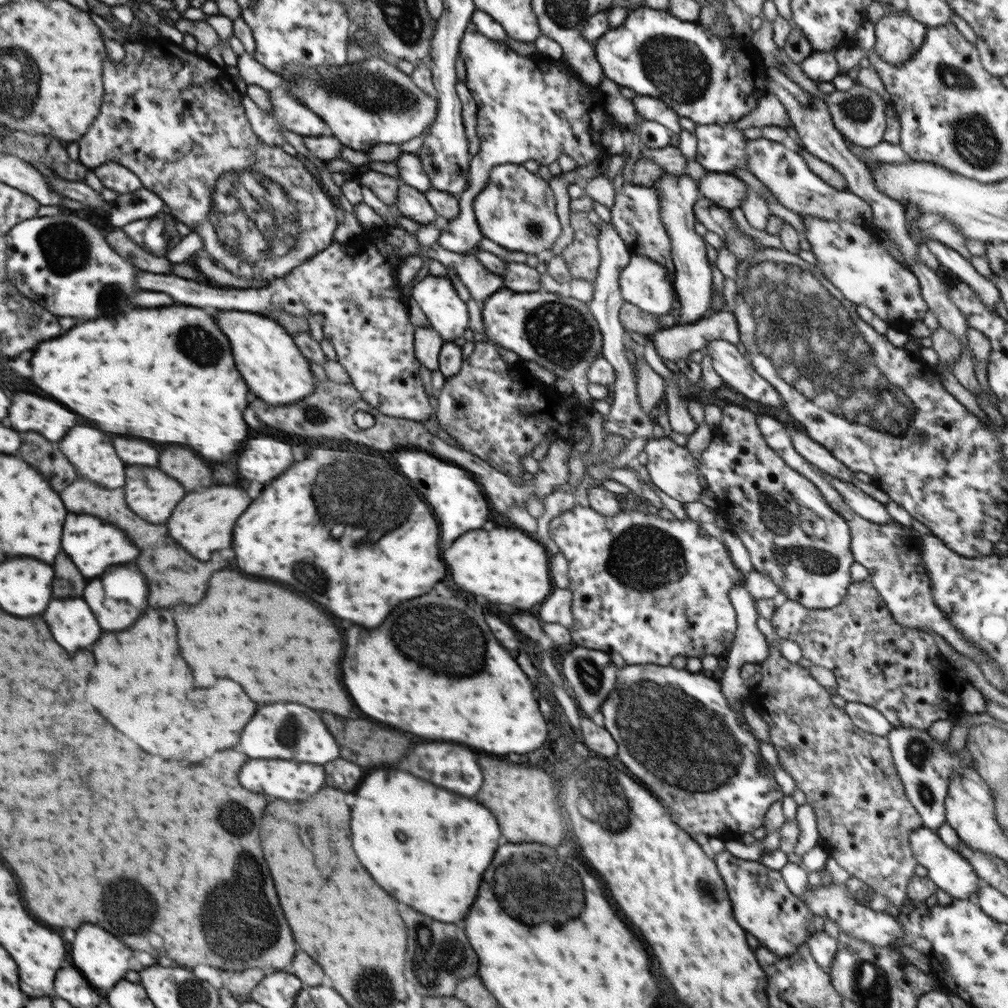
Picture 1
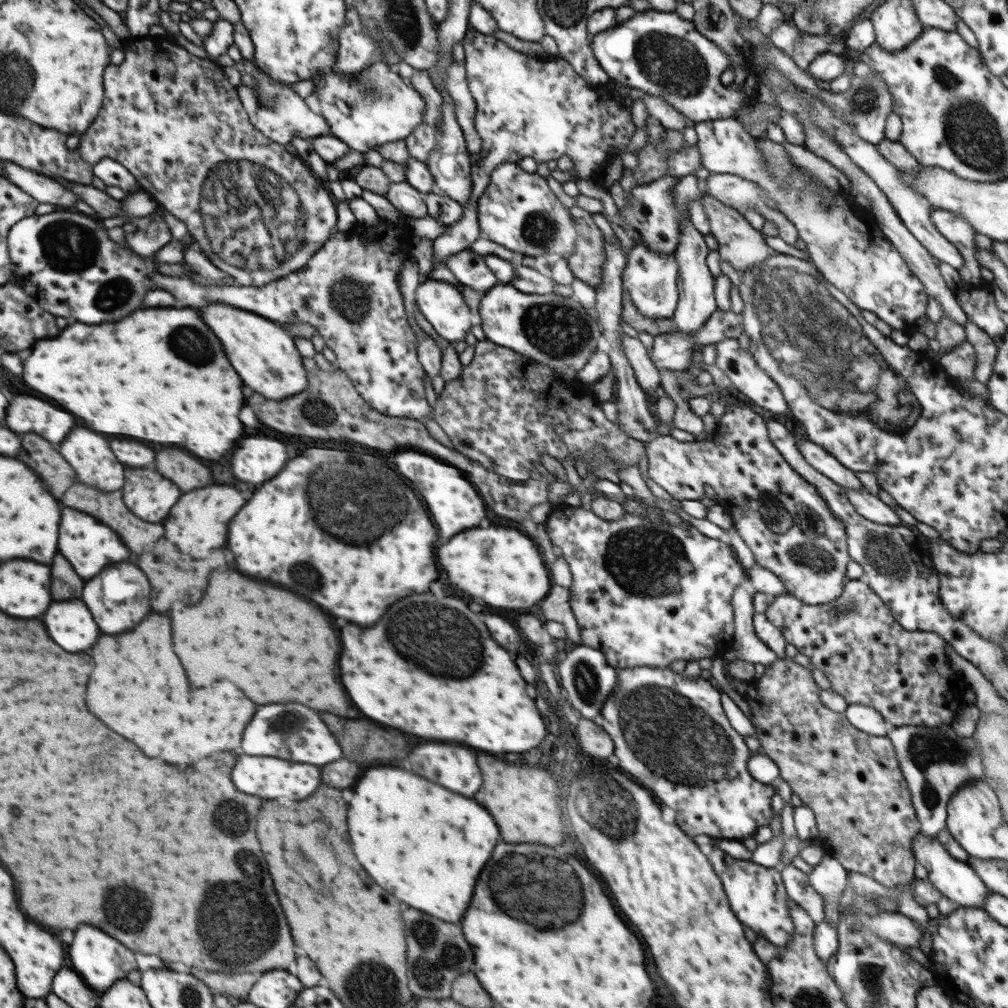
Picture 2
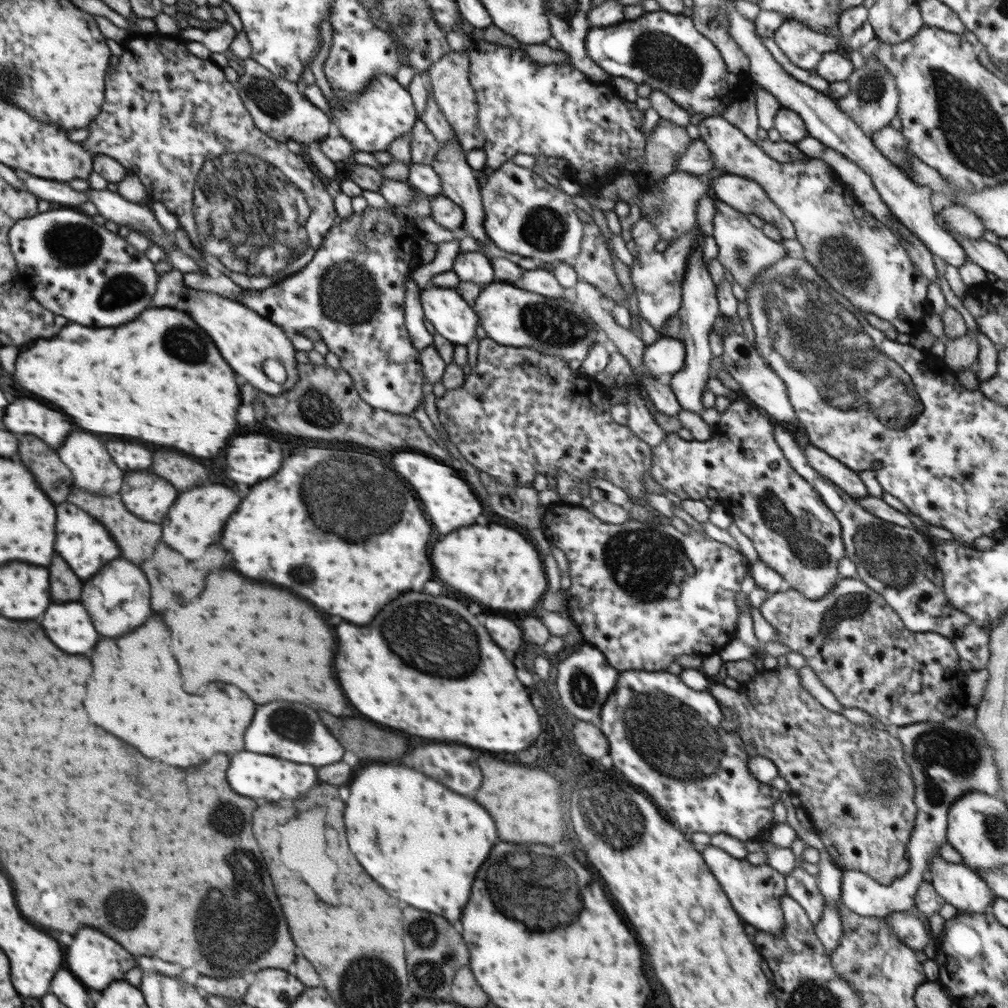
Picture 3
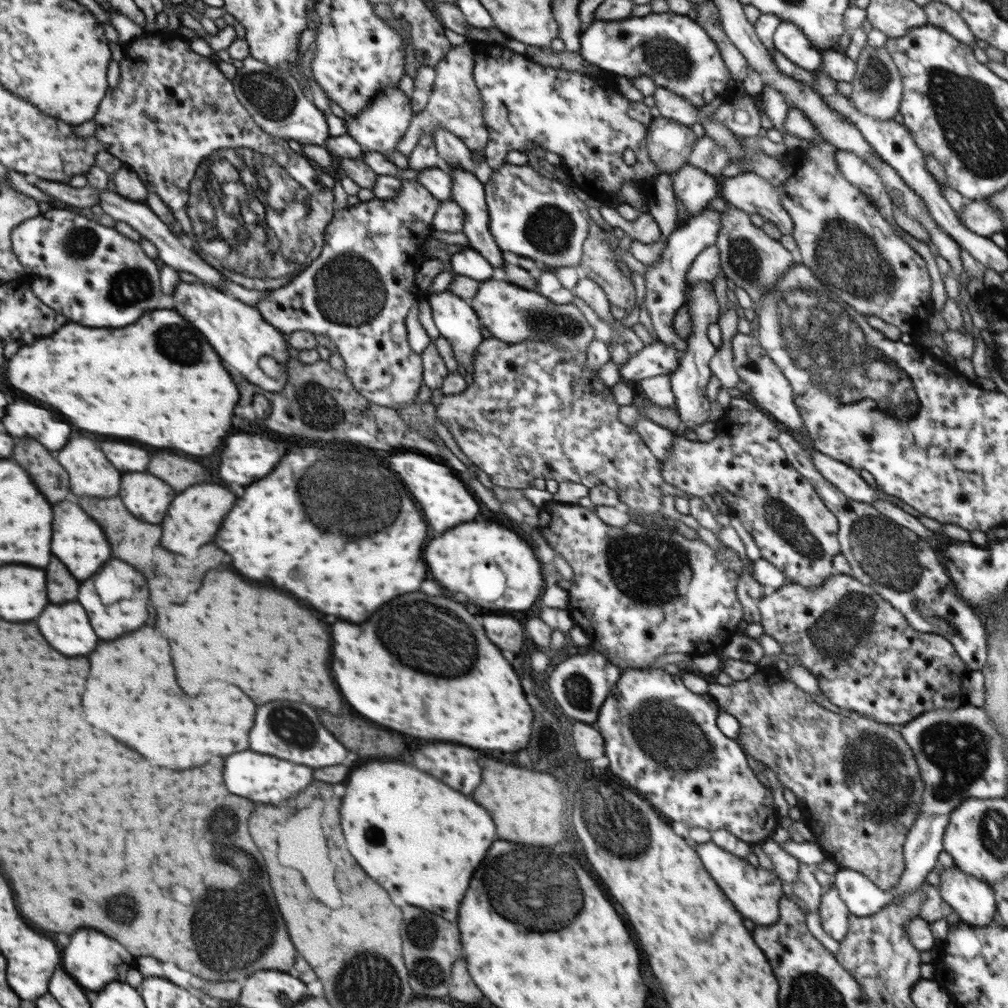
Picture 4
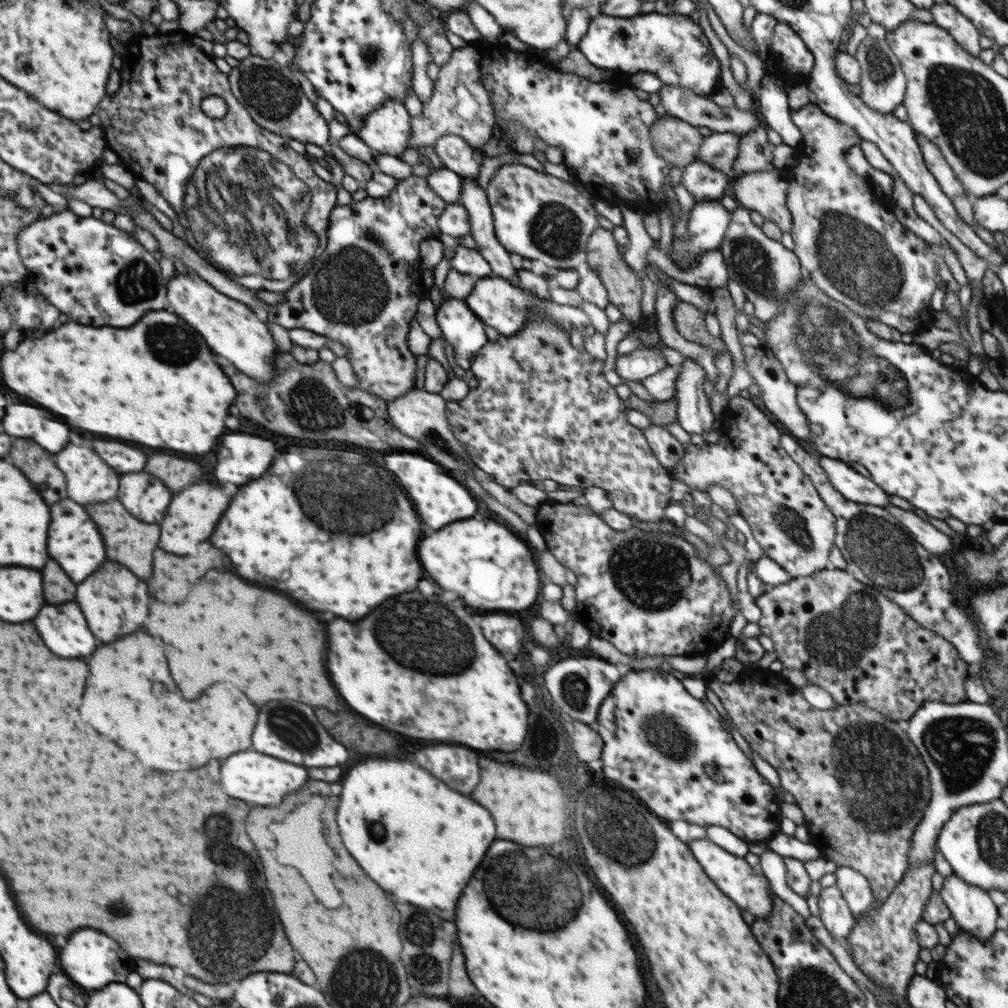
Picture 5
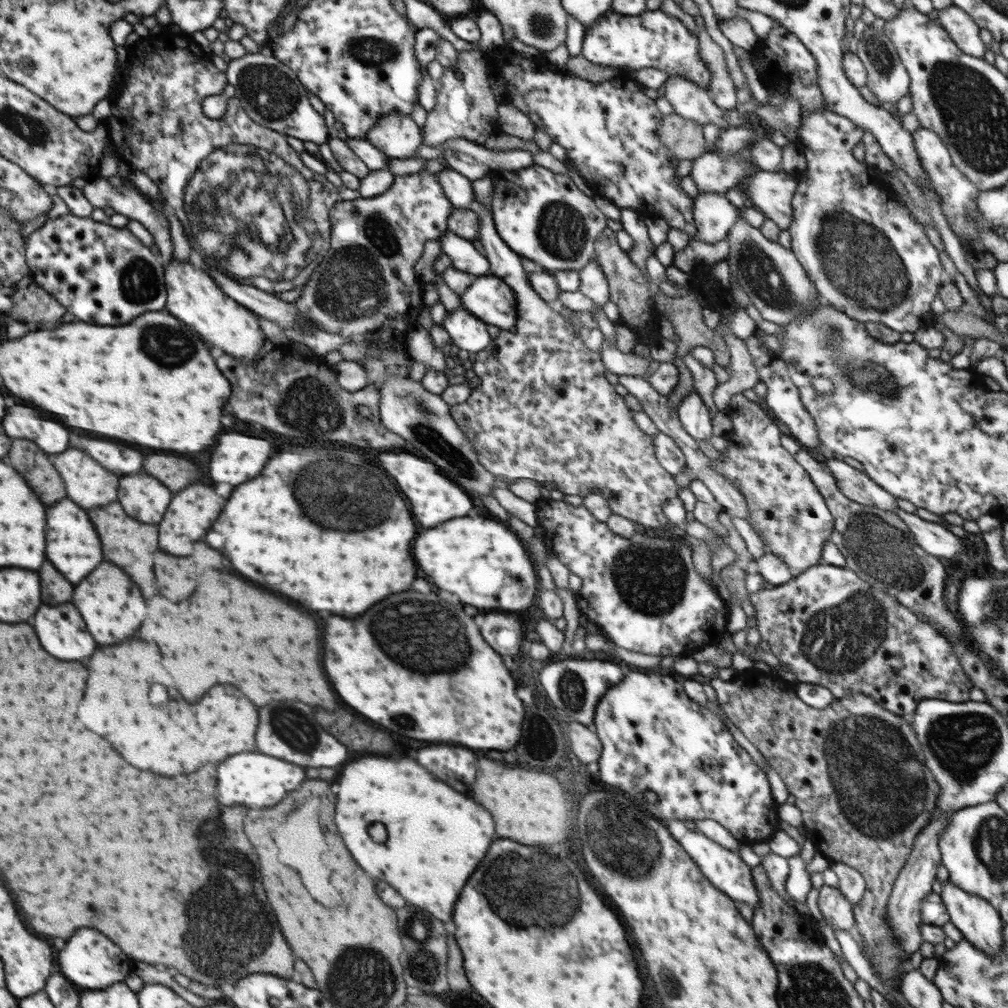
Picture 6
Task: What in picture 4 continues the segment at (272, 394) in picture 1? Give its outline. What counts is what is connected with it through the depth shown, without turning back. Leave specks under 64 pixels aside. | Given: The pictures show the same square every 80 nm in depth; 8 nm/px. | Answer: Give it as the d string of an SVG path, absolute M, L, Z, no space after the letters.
M182 282L176 288L174 298L176 311L180 312L190 324L194 324L206 336L208 342L212 344L212 348L218 352L218 356L224 362L228 362L232 368L236 368L248 382L252 382L268 392L276 392L286 387L287 372L282 373L279 379L274 379L268 377L258 365L258 360L262 356L272 356L284 367L290 357L286 336L275 326L266 322L258 309L244 304L235 297L232 298L230 294L223 293L219 289L214 290L214 288L202 286L202 284Z

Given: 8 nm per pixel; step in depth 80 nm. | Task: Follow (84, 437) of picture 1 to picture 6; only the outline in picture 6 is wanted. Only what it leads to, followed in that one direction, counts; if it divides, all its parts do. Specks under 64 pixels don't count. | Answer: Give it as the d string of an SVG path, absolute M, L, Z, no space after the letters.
M70 448L54 458L54 466L66 484L68 498L84 506L84 510L116 500L118 476L102 468L86 452Z

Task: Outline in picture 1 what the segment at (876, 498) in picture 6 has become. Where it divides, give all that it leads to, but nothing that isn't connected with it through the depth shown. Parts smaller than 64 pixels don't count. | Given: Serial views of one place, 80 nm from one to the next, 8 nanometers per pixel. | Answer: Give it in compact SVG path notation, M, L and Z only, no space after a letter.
M789 429L789 435L796 452L814 468L819 468L834 478L851 482L854 473L848 470L847 466L844 466L843 462L840 462L828 449L798 430Z

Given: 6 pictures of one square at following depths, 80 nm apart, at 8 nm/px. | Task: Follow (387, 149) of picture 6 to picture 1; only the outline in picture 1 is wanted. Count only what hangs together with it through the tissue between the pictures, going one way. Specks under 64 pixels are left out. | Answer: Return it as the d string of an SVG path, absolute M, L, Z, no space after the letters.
M375 53L359 63L346 63L340 66L322 65L306 66L297 62L289 62L280 70L284 91L293 94L304 106L330 126L334 137L344 144L344 147L354 151L367 153L374 146L384 144L402 144L413 142L420 134L435 123L438 101L423 91L408 74L398 67L388 63Z

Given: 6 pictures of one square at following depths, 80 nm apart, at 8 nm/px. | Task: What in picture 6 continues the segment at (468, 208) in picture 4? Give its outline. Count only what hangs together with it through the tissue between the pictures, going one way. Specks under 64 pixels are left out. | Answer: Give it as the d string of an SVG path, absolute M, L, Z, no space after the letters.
M476 200L472 210L480 219L479 240L484 246L492 275L500 278L516 294L517 321L513 328L501 330L491 345L477 353L474 363L467 363L480 378L480 385L465 403L451 406L451 415L458 429L474 446L479 463L508 485L521 478L537 480L540 484L554 482L556 490L583 498L596 488L594 491L600 490L608 500L612 513L644 527L665 526L668 520L663 508L670 499L677 497L678 487L673 474L659 463L653 437L640 430L624 397L618 395L615 386L606 379L607 368L600 354L590 350L572 323L552 311L530 287L529 273L522 267L521 256L502 240L495 229L493 214Z

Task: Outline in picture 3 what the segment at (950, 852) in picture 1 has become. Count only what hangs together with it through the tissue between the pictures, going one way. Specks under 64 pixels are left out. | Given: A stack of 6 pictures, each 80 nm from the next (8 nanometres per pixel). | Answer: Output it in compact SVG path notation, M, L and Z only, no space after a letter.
M939 852L929 862L931 883L958 913L986 913L996 896L987 882L970 867L951 863Z

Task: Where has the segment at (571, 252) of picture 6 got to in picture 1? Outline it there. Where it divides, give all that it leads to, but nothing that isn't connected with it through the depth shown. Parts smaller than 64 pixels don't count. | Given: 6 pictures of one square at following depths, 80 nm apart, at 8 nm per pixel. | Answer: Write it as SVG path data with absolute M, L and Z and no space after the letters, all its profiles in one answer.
M499 165L490 172L486 188L474 198L474 215L484 237L496 242L512 252L540 254L542 250L552 249L560 234L562 226L556 211L557 201L548 181L539 175L528 172L523 165Z

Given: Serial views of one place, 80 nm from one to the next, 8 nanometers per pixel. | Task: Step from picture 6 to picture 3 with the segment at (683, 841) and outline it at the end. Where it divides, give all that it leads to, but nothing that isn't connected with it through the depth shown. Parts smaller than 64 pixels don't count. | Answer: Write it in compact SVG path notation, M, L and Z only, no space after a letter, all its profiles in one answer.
M711 844L700 850L738 916L758 930L768 934L781 934L786 926L781 908L781 898L785 895L785 876L768 864L754 865L746 859L734 858Z

